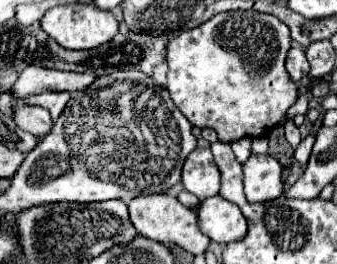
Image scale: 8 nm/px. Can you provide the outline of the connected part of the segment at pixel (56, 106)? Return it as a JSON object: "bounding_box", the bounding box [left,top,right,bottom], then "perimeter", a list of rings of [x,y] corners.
{"bounding_box":[27,92,69,120],"perimeter":[[[45,92],[45,94],[37,94],[37,96],[27,98],[27,104],[37,104],[37,106],[47,108],[51,112],[51,118],[55,120],[63,112],[67,100],[69,100],[67,92]]]}

